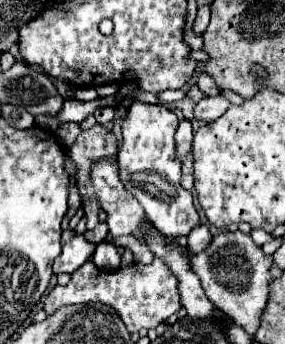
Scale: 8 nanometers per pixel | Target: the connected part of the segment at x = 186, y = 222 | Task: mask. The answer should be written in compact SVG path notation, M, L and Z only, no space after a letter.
M132 103L126 119L122 121L124 145L118 151L120 179L124 187L138 199L154 227L172 239L188 237L200 223L190 191L180 187L180 161L174 151L174 133L178 123L176 113L164 105Z

